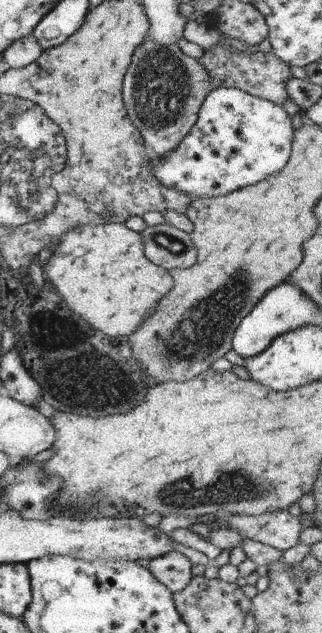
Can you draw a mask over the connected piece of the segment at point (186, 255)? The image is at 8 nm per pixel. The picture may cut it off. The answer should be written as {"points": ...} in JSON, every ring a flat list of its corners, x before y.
{"points":[[171,225,146,226,140,231,144,255,155,266,170,271,190,268,197,253,188,233]]}

